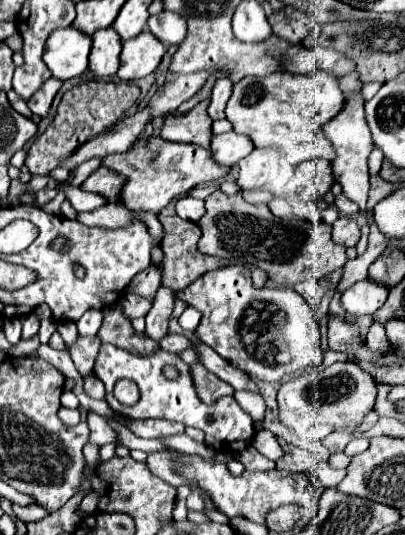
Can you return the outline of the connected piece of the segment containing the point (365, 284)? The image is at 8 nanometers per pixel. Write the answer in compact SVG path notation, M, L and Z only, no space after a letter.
M373 279L357 281L351 289L343 291L341 303L349 315L367 315L375 313L387 299L389 287L381 287L381 283L373 283Z

